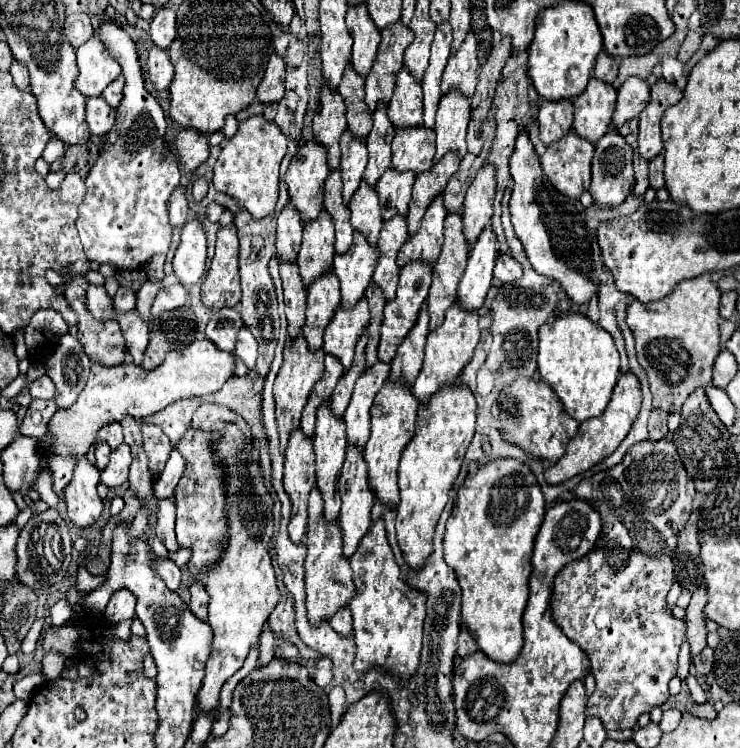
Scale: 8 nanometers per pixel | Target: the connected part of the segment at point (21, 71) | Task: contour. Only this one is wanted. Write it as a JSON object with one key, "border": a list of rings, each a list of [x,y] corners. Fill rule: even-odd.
{"border":[[[13,60],[11,62],[11,76],[13,76],[13,82],[19,90],[29,90],[29,72],[25,70],[25,66],[21,66],[21,62]]]}

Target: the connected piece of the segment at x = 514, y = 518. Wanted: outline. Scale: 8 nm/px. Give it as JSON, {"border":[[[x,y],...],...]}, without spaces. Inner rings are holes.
{"border":[[[495,458],[479,466],[473,478],[467,478],[461,490],[457,492],[457,500],[453,512],[447,520],[443,548],[445,562],[455,570],[457,582],[463,590],[461,616],[463,624],[471,630],[471,636],[479,644],[479,650],[497,662],[513,662],[523,648],[523,610],[527,606],[529,596],[529,574],[531,574],[531,554],[533,540],[539,532],[539,526],[545,516],[545,500],[541,488],[537,484],[535,474],[521,460],[513,458]]]}

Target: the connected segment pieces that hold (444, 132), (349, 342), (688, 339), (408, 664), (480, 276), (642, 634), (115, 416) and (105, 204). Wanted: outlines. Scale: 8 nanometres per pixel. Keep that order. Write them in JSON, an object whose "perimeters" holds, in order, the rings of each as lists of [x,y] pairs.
{"perimeters":[[[[451,90],[449,94],[443,94],[437,110],[437,120],[433,126],[437,134],[437,154],[433,162],[441,160],[443,154],[451,148],[455,148],[459,156],[465,156],[467,150],[465,136],[467,136],[467,122],[471,114],[469,102],[471,100],[465,98],[461,90]]],[[[361,298],[361,302],[357,302],[357,306],[353,306],[353,310],[345,310],[343,306],[339,306],[329,322],[329,326],[325,328],[325,352],[337,356],[341,360],[341,364],[345,366],[345,370],[349,370],[351,362],[353,362],[353,352],[355,352],[355,342],[357,338],[363,334],[365,324],[369,322],[369,306],[365,302],[365,298]]],[[[701,274],[693,280],[685,280],[675,286],[671,294],[663,300],[655,302],[639,302],[633,300],[633,304],[627,308],[627,324],[633,330],[635,344],[637,344],[637,360],[645,368],[653,392],[653,406],[665,412],[681,412],[683,402],[687,396],[697,390],[699,386],[711,384],[711,368],[721,352],[721,334],[719,334],[719,300],[721,300],[721,290],[717,284],[711,280],[711,274]]],[[[383,518],[373,522],[349,562],[355,584],[355,594],[349,602],[349,610],[353,614],[353,638],[357,644],[353,666],[355,670],[365,672],[377,664],[391,674],[397,674],[401,682],[405,682],[415,674],[419,666],[427,594],[401,582],[401,568],[395,562],[393,550],[387,542]]],[[[487,226],[483,234],[477,238],[477,242],[471,246],[465,274],[457,286],[457,300],[461,306],[469,310],[481,308],[487,296],[487,290],[491,286],[493,266],[497,256],[499,256],[499,250],[497,250],[495,232],[491,230],[491,226]]],[[[647,440],[633,446],[621,464],[581,480],[575,488],[575,498],[591,502],[601,514],[603,530],[585,558],[567,564],[555,576],[551,598],[553,622],[591,660],[597,686],[589,696],[587,714],[597,716],[607,730],[625,730],[633,728],[641,714],[651,712],[653,706],[661,706],[669,698],[667,684],[677,672],[677,652],[685,636],[685,622],[677,620],[667,608],[667,592],[673,584],[677,538],[691,516],[695,488],[673,442]]],[[[195,340],[183,350],[169,352],[157,370],[143,370],[135,364],[101,366],[99,362],[91,362],[91,374],[83,392],[73,406],[55,412],[49,420],[45,438],[39,442],[39,450],[43,456],[57,454],[61,458],[77,458],[87,454],[89,446],[95,442],[97,430],[105,422],[121,420],[125,414],[141,420],[163,410],[171,402],[217,392],[233,374],[235,354],[217,350],[209,340]]],[[[103,24],[99,34],[123,68],[125,92],[113,130],[105,136],[99,158],[85,178],[87,194],[79,206],[77,230],[91,262],[107,262],[117,270],[135,270],[155,254],[167,254],[169,250],[173,228],[167,218],[167,200],[179,186],[181,172],[169,148],[163,108],[145,88],[135,42],[115,24]]]]}

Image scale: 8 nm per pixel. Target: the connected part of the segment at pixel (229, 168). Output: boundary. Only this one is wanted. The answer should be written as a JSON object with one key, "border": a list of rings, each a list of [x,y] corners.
{"border":[[[263,116],[247,118],[239,122],[239,130],[227,140],[213,168],[213,186],[221,194],[235,198],[253,218],[261,220],[273,214],[279,196],[279,166],[287,152],[287,136],[275,122],[267,122]]]}

